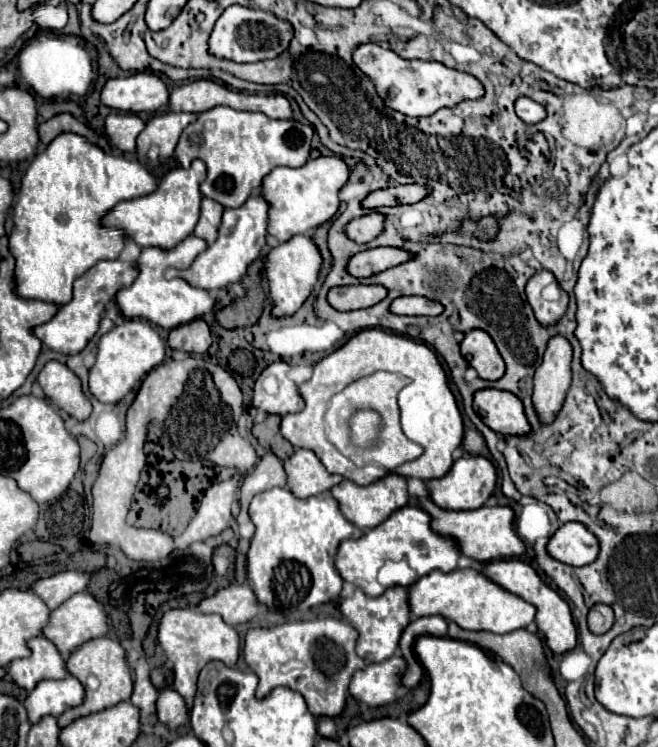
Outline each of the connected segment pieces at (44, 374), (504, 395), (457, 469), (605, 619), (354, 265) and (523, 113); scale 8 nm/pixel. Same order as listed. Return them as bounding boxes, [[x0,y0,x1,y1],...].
[[38,361,92,421],[474,389,528,435],[426,453,496,511],[588,605,614,633],[348,247,412,277],[516,97,546,125]]

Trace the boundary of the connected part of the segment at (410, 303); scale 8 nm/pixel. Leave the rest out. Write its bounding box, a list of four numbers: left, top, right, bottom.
[390,297,444,315]

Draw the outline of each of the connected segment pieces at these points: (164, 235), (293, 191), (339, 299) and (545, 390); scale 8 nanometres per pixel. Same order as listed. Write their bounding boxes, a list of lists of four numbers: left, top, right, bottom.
[[102,159,206,251],[262,157,348,247],[326,285,386,311],[532,335,572,425]]

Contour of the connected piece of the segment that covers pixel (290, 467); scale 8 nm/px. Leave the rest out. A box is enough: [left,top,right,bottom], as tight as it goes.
[284,449,342,499]

